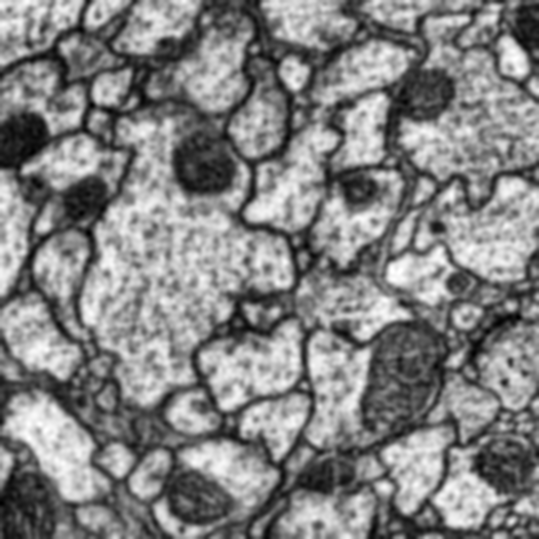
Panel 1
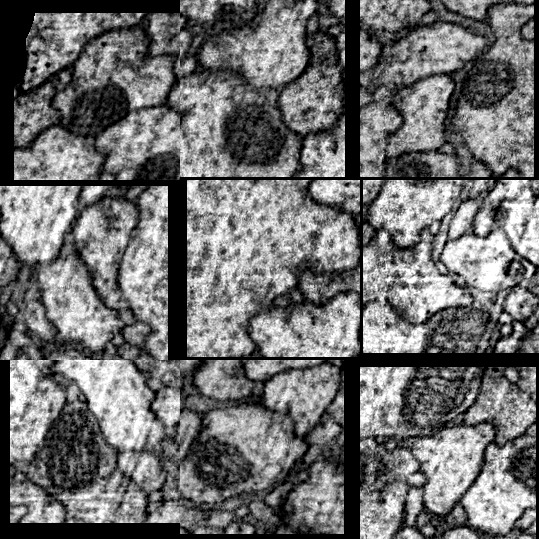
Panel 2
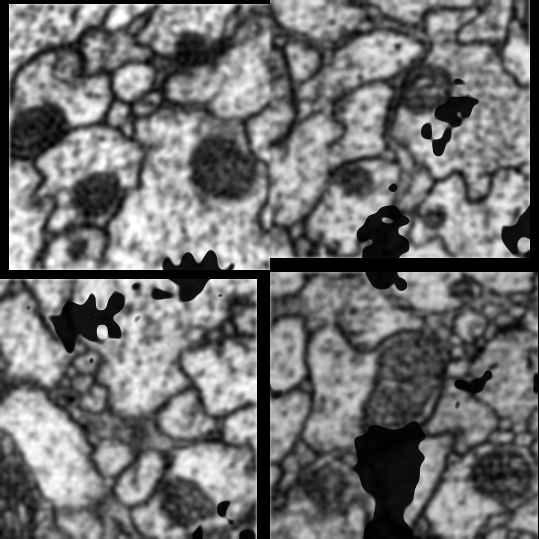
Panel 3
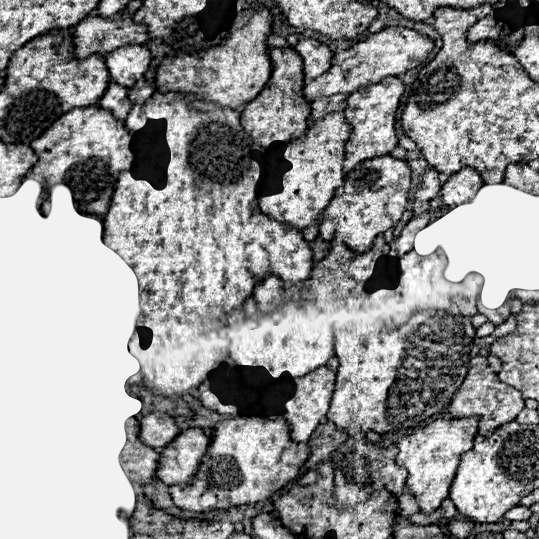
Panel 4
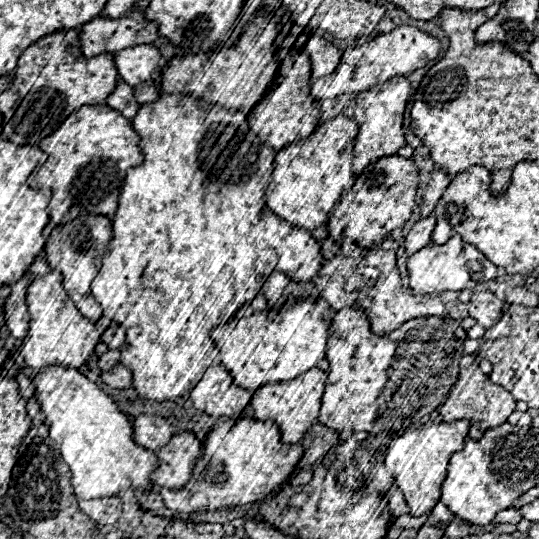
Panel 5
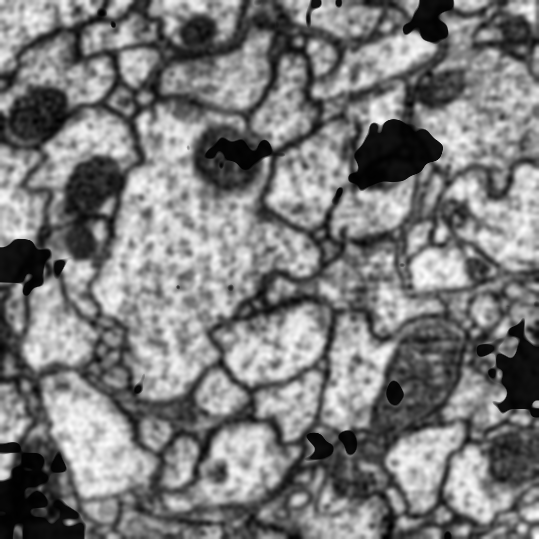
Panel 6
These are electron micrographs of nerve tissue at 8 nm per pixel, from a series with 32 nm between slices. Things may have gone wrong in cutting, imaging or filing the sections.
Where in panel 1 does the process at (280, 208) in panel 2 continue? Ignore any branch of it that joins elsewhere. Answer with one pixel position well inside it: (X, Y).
(171, 260)

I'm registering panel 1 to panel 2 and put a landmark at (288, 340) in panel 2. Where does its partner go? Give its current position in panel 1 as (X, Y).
(233, 369)

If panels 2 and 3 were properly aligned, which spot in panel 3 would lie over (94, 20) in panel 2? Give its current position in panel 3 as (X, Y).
(30, 41)

